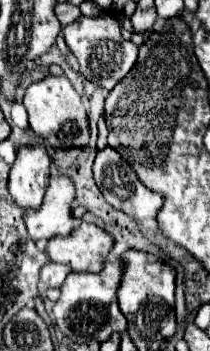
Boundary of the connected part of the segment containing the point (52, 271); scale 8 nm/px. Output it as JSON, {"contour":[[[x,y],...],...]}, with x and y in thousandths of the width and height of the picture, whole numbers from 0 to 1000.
{"contour":[[[229,746],[190,775],[190,798],[210,821],[286,821],[324,781],[333,781],[333,758]]]}

